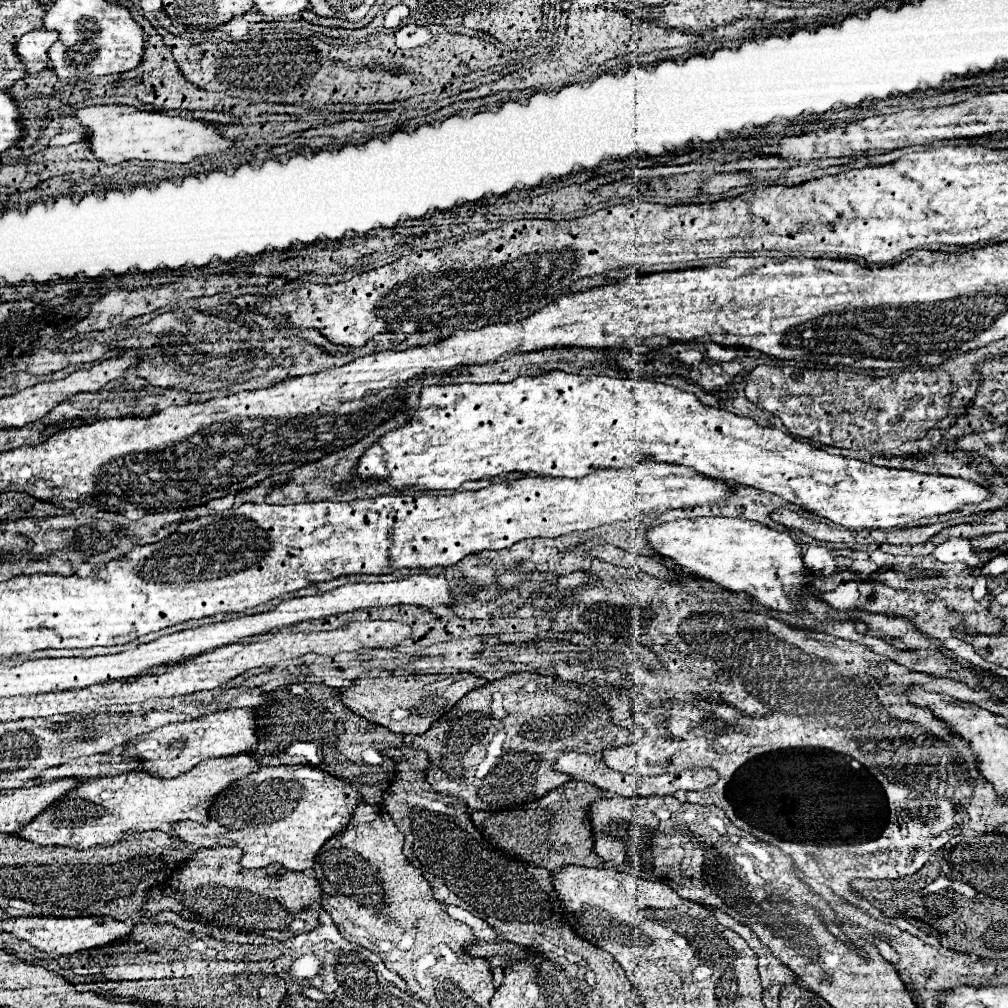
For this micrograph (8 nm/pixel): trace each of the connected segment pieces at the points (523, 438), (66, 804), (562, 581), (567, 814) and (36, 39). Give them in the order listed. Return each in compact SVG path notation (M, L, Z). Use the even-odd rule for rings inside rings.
M560 370L554 372L546 372L542 376L520 376L508 384L452 384L452 386L428 386L422 390L420 394L420 408L416 410L416 414L412 416L410 422L406 422L402 428L384 434L372 448L366 450L366 454L360 458L358 462L358 470L356 474L360 478L370 478L370 476L378 476L384 478L390 486L394 488L404 488L404 486L416 486L420 490L442 490L442 488L450 488L456 490L460 488L460 484L468 482L468 480L482 480L482 478L494 478L494 476L502 476L506 472L524 472L524 474L542 474L542 476L564 476L564 478L582 478L588 472L594 472L596 468L628 468L628 466L636 466L638 462L644 460L656 460L656 462L668 462L668 464L682 464L682 466L690 466L694 468L698 474L708 476L708 478L716 478L716 480L724 480L724 482L734 482L734 484L742 484L742 486L750 486L756 490L764 490L764 492L772 492L778 494L780 498L784 498L790 504L798 504L800 508L832 520L834 524L842 526L842 528L894 528L894 526L906 526L914 520L920 518L930 518L930 516L940 516L946 512L952 512L960 506L966 504L980 504L982 500L990 498L992 490L990 488L982 488L970 480L962 480L962 478L952 478L952 476L930 476L930 474L920 474L920 472L912 472L912 470L894 470L894 468L880 468L868 462L860 462L854 458L844 458L844 456L832 456L808 442L800 442L796 438L792 438L790 434L776 430L776 428L762 428L758 426L752 418L744 418L744 416L736 416L730 414L722 408L710 408L704 406L694 394L690 392L682 392L674 386L666 386L660 382L650 382L650 380L636 380L636 378L608 378L608 376L578 376L578 374L566 374Z
M236 754L228 758L212 758L196 764L190 772L178 778L154 778L146 772L130 772L120 776L104 776L84 780L72 792L60 796L52 808L40 812L36 820L30 820L26 828L20 828L14 836L34 842L38 846L70 846L86 850L98 844L116 844L128 834L160 830L160 824L172 824L178 820L208 822L208 808L228 784L258 770L258 758L250 754Z
M574 572L574 574L568 574L568 576L556 578L556 582L558 582L560 590L576 590L582 584L588 582L588 574L586 572Z
M566 782L554 788L546 796L532 800L524 806L510 810L470 810L470 818L480 828L482 836L502 852L508 852L532 866L556 872L568 864L576 866L604 866L600 858L594 856L592 832L588 824L588 804L602 798L600 788L584 782Z
M44 28L40 30L32 30L28 34L24 34L18 44L16 44L16 52L20 56L20 60L24 62L26 66L26 72L30 74L36 74L40 70L46 68L46 52L48 48L58 40L58 34L56 32L48 32Z

